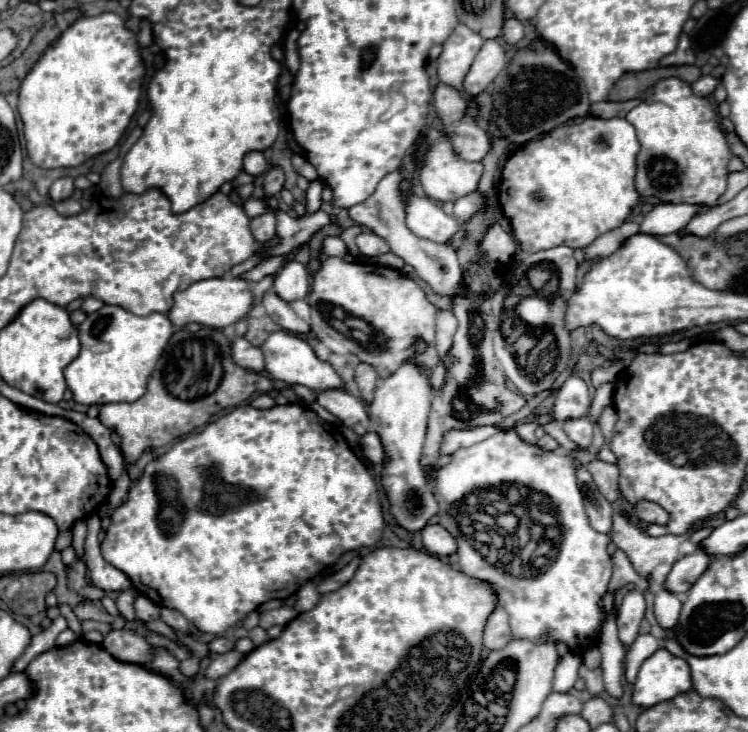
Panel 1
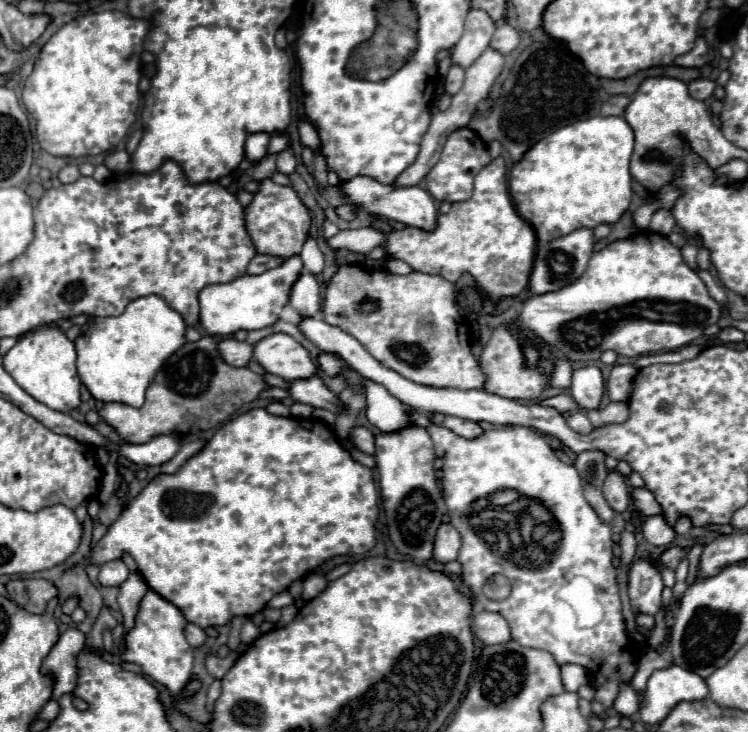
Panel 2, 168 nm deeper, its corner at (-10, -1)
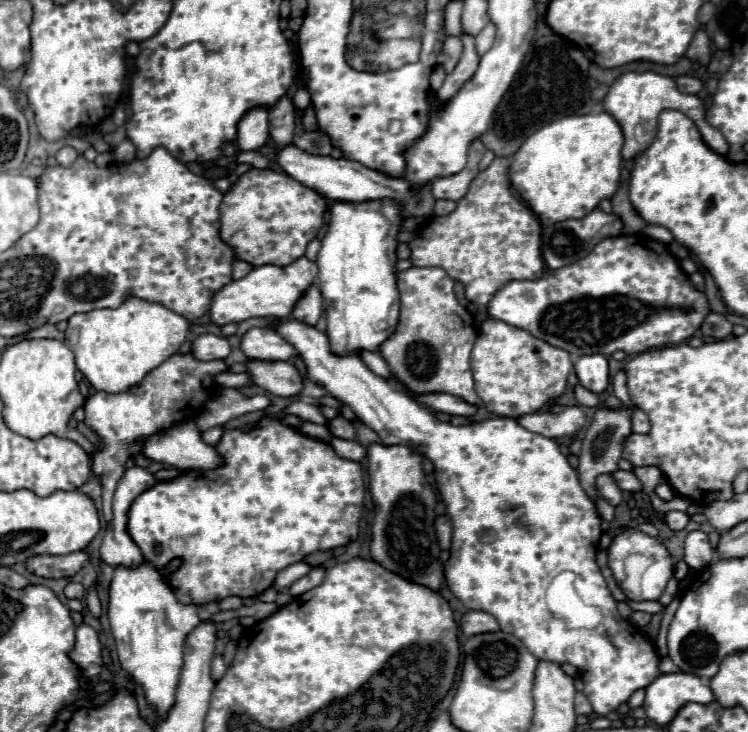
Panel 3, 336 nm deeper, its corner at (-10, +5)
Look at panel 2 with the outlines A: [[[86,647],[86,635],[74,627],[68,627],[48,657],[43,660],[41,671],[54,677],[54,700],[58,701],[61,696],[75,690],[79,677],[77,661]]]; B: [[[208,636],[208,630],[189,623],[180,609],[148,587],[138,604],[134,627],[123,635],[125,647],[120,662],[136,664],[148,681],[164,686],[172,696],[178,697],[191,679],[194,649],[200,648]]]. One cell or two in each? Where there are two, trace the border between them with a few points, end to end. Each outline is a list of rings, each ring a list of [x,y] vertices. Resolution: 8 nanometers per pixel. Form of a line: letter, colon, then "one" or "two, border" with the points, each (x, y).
A: one
B: two, border (188, 622), (184, 626), (184, 636), (187, 643), (193, 649)

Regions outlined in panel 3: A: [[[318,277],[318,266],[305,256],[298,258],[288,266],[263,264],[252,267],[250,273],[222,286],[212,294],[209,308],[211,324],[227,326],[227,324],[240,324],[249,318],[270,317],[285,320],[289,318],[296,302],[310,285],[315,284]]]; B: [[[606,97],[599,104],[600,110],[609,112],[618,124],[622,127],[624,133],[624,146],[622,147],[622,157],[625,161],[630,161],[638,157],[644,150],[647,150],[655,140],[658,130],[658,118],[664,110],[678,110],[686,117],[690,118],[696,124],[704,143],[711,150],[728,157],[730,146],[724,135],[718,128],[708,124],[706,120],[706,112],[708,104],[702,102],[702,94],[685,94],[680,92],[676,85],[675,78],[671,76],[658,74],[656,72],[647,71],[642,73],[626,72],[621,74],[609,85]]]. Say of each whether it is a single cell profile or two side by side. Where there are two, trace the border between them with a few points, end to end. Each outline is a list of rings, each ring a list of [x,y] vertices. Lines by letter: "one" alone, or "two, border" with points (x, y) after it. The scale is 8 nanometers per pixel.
A: one
B: one

